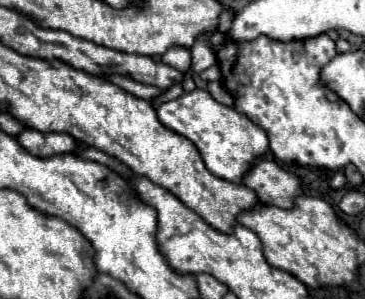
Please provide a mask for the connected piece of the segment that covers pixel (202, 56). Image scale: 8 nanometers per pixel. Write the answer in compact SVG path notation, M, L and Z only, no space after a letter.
M207 36L199 38L195 42L195 46L191 48L191 62L193 62L191 72L203 72L203 70L207 70L209 66L213 66L217 62L215 54L211 52L211 48L207 44Z

